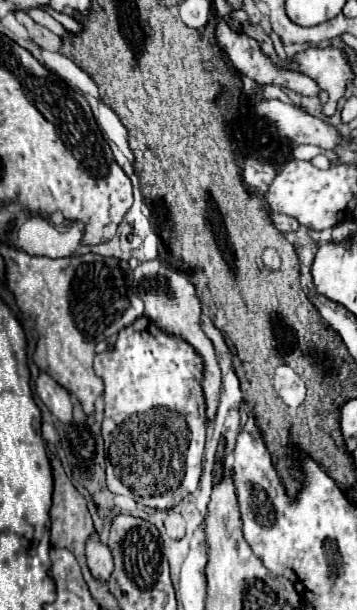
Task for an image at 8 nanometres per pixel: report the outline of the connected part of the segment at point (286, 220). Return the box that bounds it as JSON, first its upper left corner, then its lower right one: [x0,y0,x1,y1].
[271,215,299,233]

